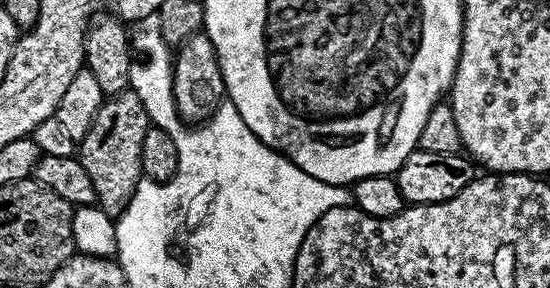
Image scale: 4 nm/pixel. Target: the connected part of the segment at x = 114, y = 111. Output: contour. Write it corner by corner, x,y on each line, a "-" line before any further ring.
128,89
110,96
101,105
89,133
78,140
77,157
93,181
97,205
106,215
123,215
129,201
133,201
139,180
143,178
141,141
145,141
148,126
147,110
141,97

